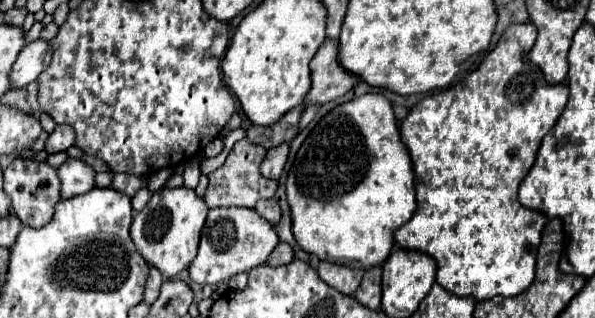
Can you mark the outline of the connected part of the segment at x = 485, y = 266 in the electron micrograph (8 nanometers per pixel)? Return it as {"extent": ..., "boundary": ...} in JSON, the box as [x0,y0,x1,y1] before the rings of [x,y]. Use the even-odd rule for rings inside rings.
{"extent":[395,23,569,301],"boundary":[[[523,23],[523,25],[511,25],[505,29],[505,33],[501,35],[497,47],[485,57],[485,61],[473,71],[469,73],[465,79],[457,81],[455,85],[451,85],[449,89],[443,89],[431,97],[425,97],[423,101],[419,101],[409,115],[405,117],[405,121],[401,123],[401,139],[409,149],[409,155],[413,159],[413,169],[415,169],[415,189],[417,189],[417,211],[415,215],[409,219],[409,223],[405,223],[401,229],[397,229],[395,233],[395,241],[403,247],[403,249],[417,249],[423,253],[429,253],[435,261],[437,261],[437,283],[441,287],[445,287],[447,291],[459,295],[459,297],[475,297],[477,301],[501,295],[501,297],[515,297],[517,293],[523,293],[535,279],[535,259],[537,259],[537,249],[541,243],[541,233],[547,225],[547,217],[541,211],[533,211],[533,209],[525,209],[519,201],[517,201],[517,191],[521,181],[525,179],[527,171],[531,169],[531,165],[535,163],[535,155],[537,149],[543,141],[543,137],[553,129],[553,125],[557,123],[559,115],[563,113],[567,99],[569,99],[569,87],[565,83],[559,85],[551,85],[545,81],[541,69],[537,69],[537,65],[533,65],[529,61],[529,51],[535,45],[537,39],[537,27],[533,23]]]}

